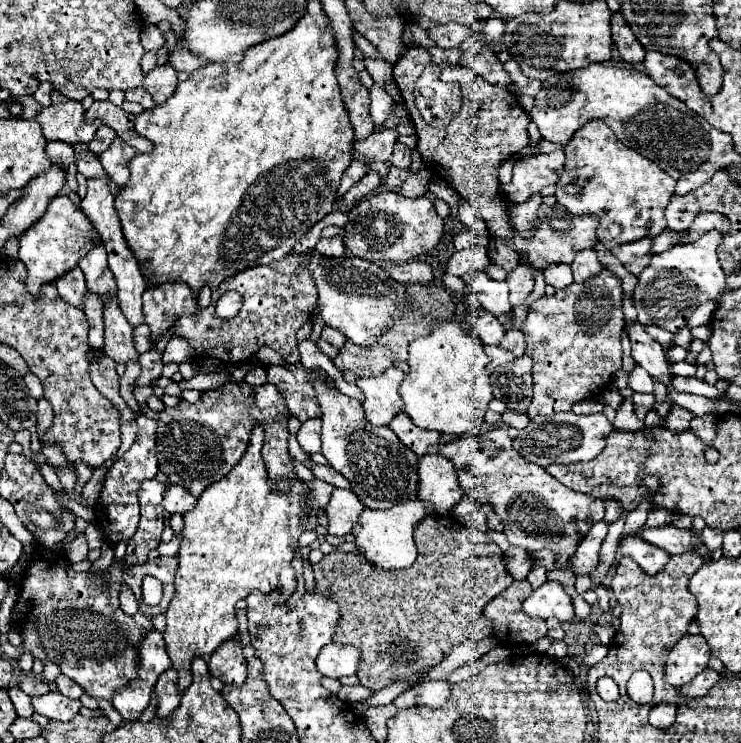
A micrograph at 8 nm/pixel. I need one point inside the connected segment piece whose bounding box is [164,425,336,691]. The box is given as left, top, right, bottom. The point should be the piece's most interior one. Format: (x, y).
(240, 536)

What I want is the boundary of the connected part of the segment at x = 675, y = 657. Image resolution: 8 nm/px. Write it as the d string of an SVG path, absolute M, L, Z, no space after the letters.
M684 635L668 653L664 679L670 685L682 687L708 667L708 659L710 659L710 649L704 637Z

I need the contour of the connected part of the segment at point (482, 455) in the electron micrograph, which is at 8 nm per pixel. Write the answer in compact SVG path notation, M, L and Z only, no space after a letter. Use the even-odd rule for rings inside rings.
M506 429L440 443L434 451L454 463L456 471L460 471L460 485L470 497L496 507L496 515L504 523L504 533L512 545L532 553L538 549L552 549L558 567L568 563L576 551L578 539L582 539L590 527L604 517L602 499L572 491L554 479L544 467L524 461L522 455L514 451ZM508 505L510 511L506 511Z

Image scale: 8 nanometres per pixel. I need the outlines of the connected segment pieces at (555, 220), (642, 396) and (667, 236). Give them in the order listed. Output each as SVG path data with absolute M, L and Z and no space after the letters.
M542 205L540 207L540 229L536 231L534 237L526 239L518 233L512 235L512 245L514 249L522 255L522 253L528 253L528 259L532 265L536 265L538 269L546 269L550 267L552 263L566 263L570 265L576 257L576 253L584 251L584 249L592 249L596 243L598 243L598 237L596 237L596 225L598 225L598 219L592 217L592 215L570 215L562 205Z
M634 393L632 401L634 401L634 407L636 407L636 415L640 419L644 419L644 413L654 405L656 399L654 399L652 393Z
M666 229L666 231L662 231L662 233L654 239L654 249L652 249L652 253L666 251L666 249L670 249L672 245L678 245L680 239L682 239L682 233L676 233L676 231L672 231L672 229Z

